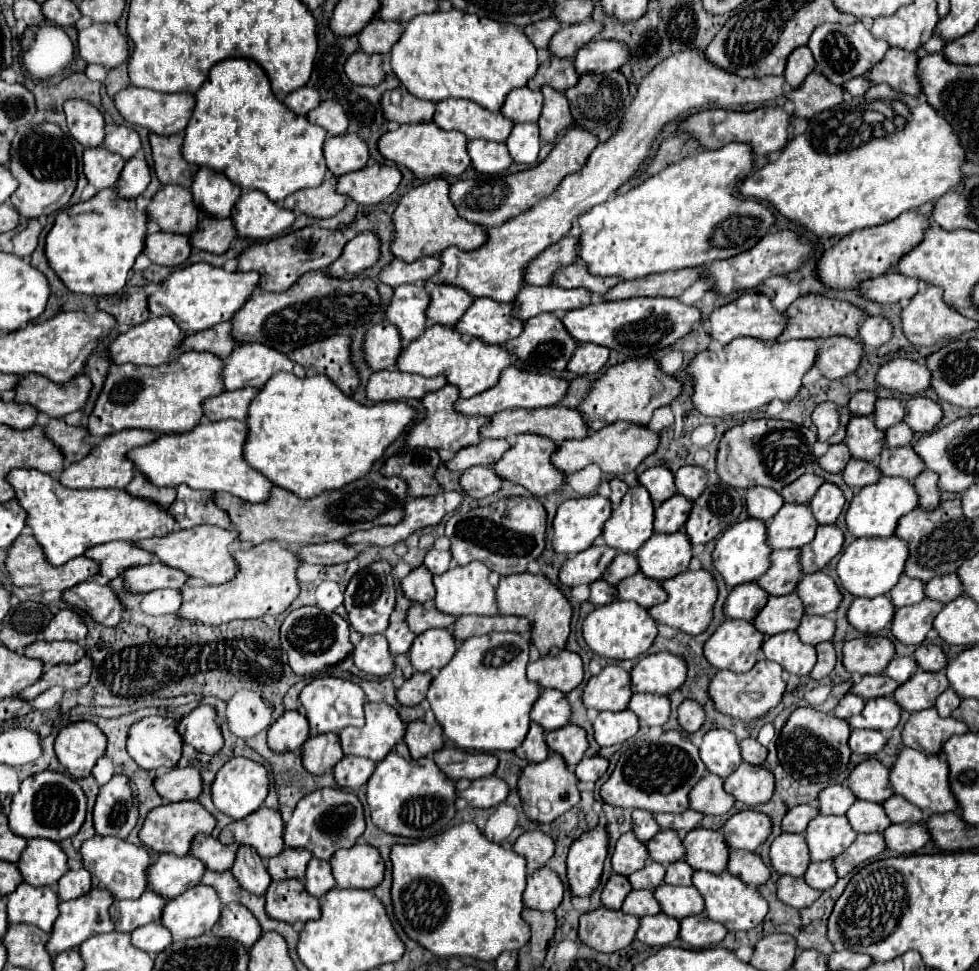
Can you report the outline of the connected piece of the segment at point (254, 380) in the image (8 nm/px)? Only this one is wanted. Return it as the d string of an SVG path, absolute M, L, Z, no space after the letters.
M241 344L235 346L225 360L221 376L225 390L239 390L245 386L261 388L277 372L291 372L299 378L305 376L305 368L285 354L267 348L265 344Z

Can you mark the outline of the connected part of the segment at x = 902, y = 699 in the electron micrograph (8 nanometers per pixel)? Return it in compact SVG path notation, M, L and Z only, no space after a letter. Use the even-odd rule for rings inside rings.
M919 670L911 680L901 684L893 698L897 704L907 712L919 712L925 708L931 708L941 692L949 688L949 680L943 672L925 672ZM931 682L939 682L939 686L931 686Z

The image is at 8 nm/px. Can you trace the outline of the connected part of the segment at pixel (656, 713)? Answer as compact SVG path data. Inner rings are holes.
M633 694L629 708L639 716L639 720L647 726L663 726L671 714L669 696L655 694Z

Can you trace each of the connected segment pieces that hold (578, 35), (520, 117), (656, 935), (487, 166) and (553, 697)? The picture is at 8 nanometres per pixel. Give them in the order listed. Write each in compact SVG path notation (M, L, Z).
M585 20L579 24L571 24L571 26L563 26L553 38L551 38L551 54L561 56L561 58L575 58L575 52L595 40L603 30L603 22L595 22L595 20Z
M515 88L501 108L501 112L515 122L537 122L543 108L543 94L529 88Z
M659 912L655 916L641 918L637 938L649 946L667 946L679 936L679 920Z
M471 140L469 146L469 156L473 162L473 168L477 172L493 174L493 172L503 172L511 166L511 154L507 152L507 146L503 142L489 142L489 140Z
M555 688L541 690L541 696L531 710L531 720L543 724L543 728L549 732L563 728L569 722L569 718L571 706L567 702L567 696L563 692L557 692Z

